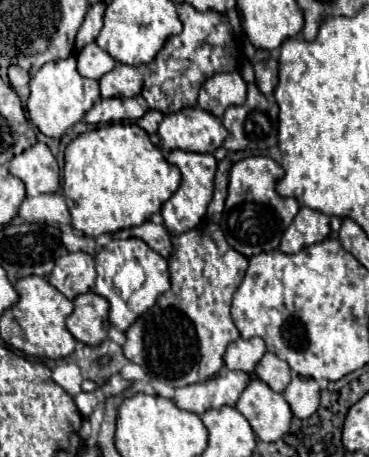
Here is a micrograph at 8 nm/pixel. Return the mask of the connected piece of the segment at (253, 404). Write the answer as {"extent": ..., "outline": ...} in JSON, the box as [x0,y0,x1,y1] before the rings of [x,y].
{"extent":[236,379,290,441],"outline":[[[260,379],[248,383],[236,403],[236,409],[248,419],[250,427],[262,441],[278,441],[290,429],[290,405],[280,393],[272,391]]]}

